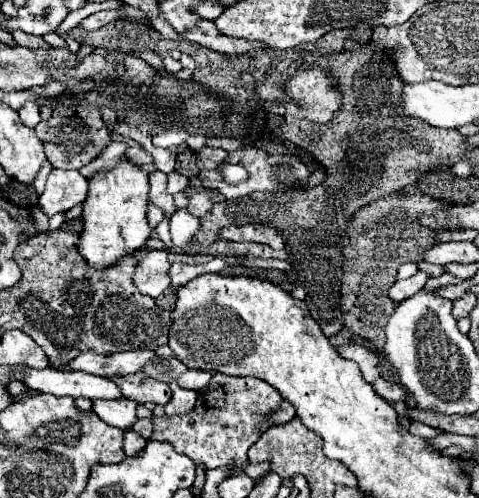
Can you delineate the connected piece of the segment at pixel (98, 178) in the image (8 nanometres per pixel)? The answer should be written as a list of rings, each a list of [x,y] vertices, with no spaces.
[[[127,156],[119,164],[105,172],[95,172],[89,178],[87,198],[83,202],[83,228],[79,232],[79,242],[75,244],[83,260],[95,268],[105,270],[119,262],[125,254],[131,254],[145,246],[151,234],[151,228],[145,218],[149,202],[149,178],[147,172],[135,166]]]

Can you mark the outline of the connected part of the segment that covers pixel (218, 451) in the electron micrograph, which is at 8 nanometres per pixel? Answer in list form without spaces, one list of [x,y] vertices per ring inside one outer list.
[[[213,374],[209,386],[197,392],[197,404],[191,414],[181,416],[153,416],[153,434],[151,440],[169,442],[181,454],[187,454],[195,466],[203,466],[205,470],[221,468],[221,466],[235,466],[243,474],[249,474],[253,480],[265,475],[269,462],[256,465],[249,463],[247,450],[259,440],[259,436],[271,428],[267,416],[273,414],[281,406],[281,394],[269,386],[267,382],[251,376],[225,376]]]

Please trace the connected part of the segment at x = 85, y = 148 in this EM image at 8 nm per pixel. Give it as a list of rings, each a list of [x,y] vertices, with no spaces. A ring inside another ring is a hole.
[[[57,106],[49,120],[41,120],[35,126],[35,134],[43,140],[45,154],[51,166],[59,170],[79,170],[81,166],[95,160],[111,142],[109,130],[101,120],[99,110],[91,106],[79,106],[79,108]]]

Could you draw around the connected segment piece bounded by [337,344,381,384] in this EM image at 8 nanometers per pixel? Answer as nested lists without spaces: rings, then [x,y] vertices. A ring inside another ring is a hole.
[[[347,344],[347,346],[337,346],[337,352],[347,360],[355,360],[361,368],[363,378],[369,384],[373,384],[381,376],[381,372],[379,372],[381,356],[379,356],[377,348],[369,348],[369,346],[361,346],[361,344]]]

